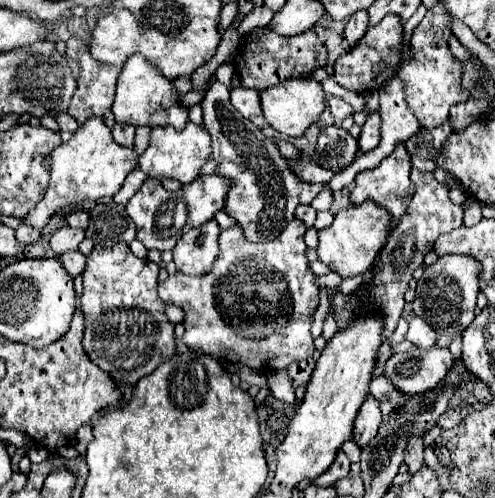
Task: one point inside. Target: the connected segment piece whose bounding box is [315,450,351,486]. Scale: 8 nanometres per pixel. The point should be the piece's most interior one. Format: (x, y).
(339, 468)

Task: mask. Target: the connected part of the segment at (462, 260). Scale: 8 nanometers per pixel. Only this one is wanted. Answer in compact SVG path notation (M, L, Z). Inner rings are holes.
M441 256L435 264L427 266L417 282L413 312L421 316L435 332L455 334L465 330L475 318L475 300L479 294L479 264L471 256Z

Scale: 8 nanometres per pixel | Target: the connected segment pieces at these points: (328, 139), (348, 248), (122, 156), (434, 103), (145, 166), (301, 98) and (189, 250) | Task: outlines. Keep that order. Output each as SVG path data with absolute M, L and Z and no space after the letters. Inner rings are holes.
M327 126L321 130L317 140L315 156L319 158L317 164L321 168L333 170L335 174L345 170L357 152L357 140L339 126Z
M363 202L361 206L349 206L335 214L331 226L319 230L317 256L331 272L337 272L341 278L353 278L369 272L375 264L375 256L383 248L389 234L391 216L373 202Z
M91 118L73 132L69 142L63 142L59 148L49 152L45 164L51 174L47 194L35 206L35 210L23 218L23 222L33 228L43 228L47 220L63 206L115 196L123 186L127 174L137 166L137 154L133 148L119 146L101 118Z
M441 4L427 10L421 24L413 30L411 48L413 60L399 70L399 78L405 82L407 104L413 110L415 118L425 128L439 126L447 116L449 108L457 102L469 100L469 94L461 90L461 68L459 60L449 52L447 40L451 36L451 18Z
M187 122L183 132L167 128L153 128L147 150L139 156L139 168L157 180L179 180L181 184L189 184L199 176L201 166L209 160L211 154L211 138L203 126L195 126Z
M285 80L283 84L277 84L275 88L267 88L261 92L261 108L263 108L263 116L265 120L281 134L297 138L303 136L303 132L307 130L307 126L311 126L319 114L325 108L325 98L323 98L323 90L321 84L315 80Z
M209 220L207 224L183 234L173 248L173 262L177 270L189 276L205 276L219 254L219 232L217 222Z

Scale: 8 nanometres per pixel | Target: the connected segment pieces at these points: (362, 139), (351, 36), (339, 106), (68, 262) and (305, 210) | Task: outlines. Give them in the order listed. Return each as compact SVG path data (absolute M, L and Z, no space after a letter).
M379 112L369 114L367 122L363 124L363 132L359 136L359 148L363 152L369 152L369 150L373 150L379 144L379 140L381 140L379 128L381 128L381 116L379 116Z
M363 10L363 12L357 12L355 16L351 16L351 18L347 20L343 36L347 38L347 42L349 42L351 46L355 46L355 44L361 40L361 36L365 34L367 26L369 26L369 16L367 16L367 12L365 12L365 10Z
M331 98L331 100L329 100L329 108L331 108L331 112L333 112L333 116L335 116L337 122L343 122L347 116L353 114L351 104L347 104L347 102L341 100L341 98Z
M67 252L67 254L61 256L61 262L63 262L65 270L67 270L73 278L77 278L77 276L83 272L83 268L85 268L85 256L83 256L81 252Z
M299 206L297 212L295 212L295 216L301 218L307 228L311 228L315 224L315 210L311 206Z

